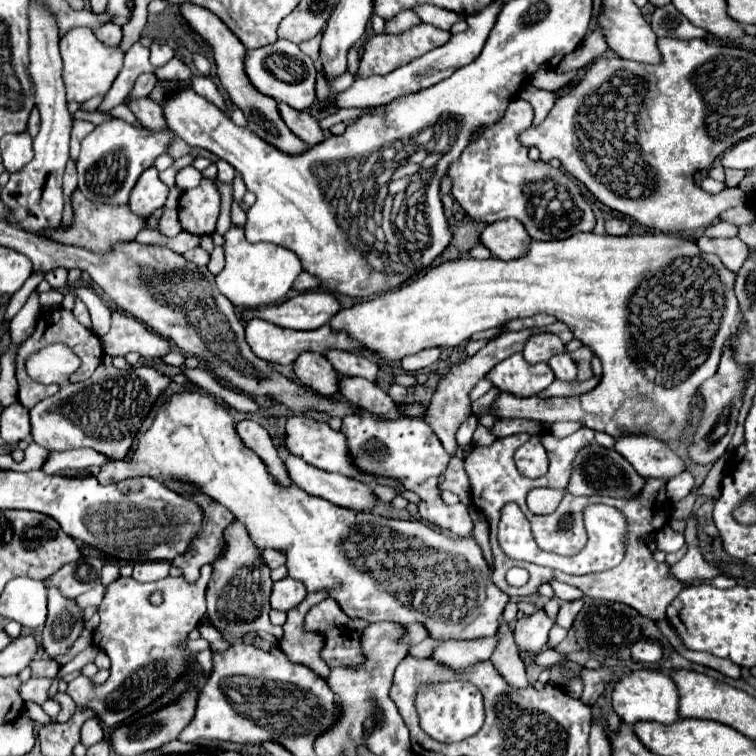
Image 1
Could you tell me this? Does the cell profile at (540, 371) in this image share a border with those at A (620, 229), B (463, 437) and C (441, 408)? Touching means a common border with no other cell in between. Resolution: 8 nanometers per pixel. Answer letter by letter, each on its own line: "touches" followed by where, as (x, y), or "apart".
A: apart
B: apart
C: touches (501, 360)

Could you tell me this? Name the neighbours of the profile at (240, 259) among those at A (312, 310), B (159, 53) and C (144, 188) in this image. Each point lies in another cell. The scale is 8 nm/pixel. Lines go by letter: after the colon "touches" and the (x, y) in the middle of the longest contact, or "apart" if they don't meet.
A: touches (261, 306)
B: apart
C: apart

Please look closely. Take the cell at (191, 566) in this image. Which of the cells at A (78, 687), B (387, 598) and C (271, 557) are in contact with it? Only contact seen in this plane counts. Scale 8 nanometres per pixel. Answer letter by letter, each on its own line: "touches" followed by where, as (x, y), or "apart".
A: touches (199, 574)
B: touches (219, 503)
C: apart

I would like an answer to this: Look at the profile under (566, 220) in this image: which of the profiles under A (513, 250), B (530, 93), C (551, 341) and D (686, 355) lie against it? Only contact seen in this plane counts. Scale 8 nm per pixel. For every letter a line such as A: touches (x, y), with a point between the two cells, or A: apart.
A: touches (516, 220)
B: touches (531, 107)
C: apart
D: touches (565, 238)

